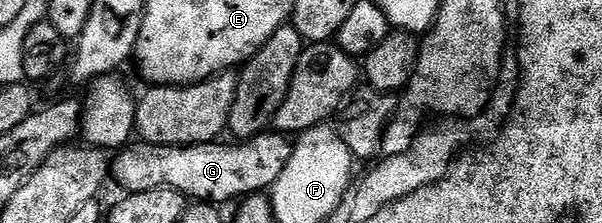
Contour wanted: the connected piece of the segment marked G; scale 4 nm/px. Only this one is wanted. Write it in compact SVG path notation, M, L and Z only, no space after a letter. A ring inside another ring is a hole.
M276 129L262 131L260 135L256 135L254 139L248 141L228 141L229 143L221 144L221 141L214 141L212 143L196 143L190 147L158 147L156 143L146 143L144 141L138 142L138 147L134 145L126 146L124 149L118 150L111 159L111 179L122 187L122 192L134 195L135 193L147 193L151 189L171 189L177 191L179 194L184 195L186 200L196 201L198 203L212 203L214 205L222 205L221 203L229 203L240 201L246 195L259 195L268 192L275 185L275 181L279 181L279 173L283 173L283 169L287 169L287 161L291 161L293 156L294 140L288 134L282 133Z

